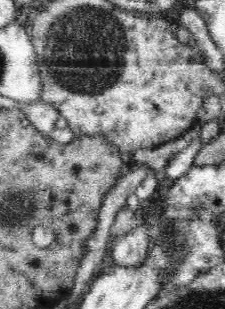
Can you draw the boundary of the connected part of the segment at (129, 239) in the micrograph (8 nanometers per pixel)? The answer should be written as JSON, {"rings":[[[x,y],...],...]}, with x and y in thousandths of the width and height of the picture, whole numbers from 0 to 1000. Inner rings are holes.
{"rings":[[[640,718],[609,731],[609,741],[520,767],[493,819],[520,858],[542,864],[564,858],[587,871],[609,871],[636,858],[662,793],[671,793],[662,790],[662,728]]]}

